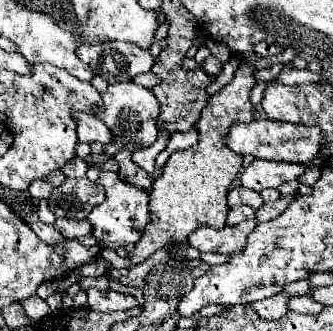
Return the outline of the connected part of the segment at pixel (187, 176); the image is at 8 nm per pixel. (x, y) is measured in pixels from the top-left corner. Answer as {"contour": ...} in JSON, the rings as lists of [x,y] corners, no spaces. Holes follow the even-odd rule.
{"contour":[[[241,64],[235,72],[235,78],[223,86],[215,96],[209,98],[207,106],[201,112],[197,122],[199,126],[199,142],[197,146],[171,154],[169,162],[163,166],[163,174],[153,182],[151,188],[151,222],[147,224],[141,242],[127,254],[131,264],[139,264],[147,260],[153,252],[161,248],[169,248],[171,256],[181,256],[185,260],[199,258],[197,250],[191,250],[187,244],[189,234],[199,226],[211,226],[215,230],[225,226],[227,218],[227,190],[229,184],[241,170],[243,156],[231,152],[225,144],[227,132],[237,122],[251,122],[255,118],[255,108],[249,102],[249,92],[255,86],[253,72],[247,64]],[[187,246],[187,250],[179,250]]]}

